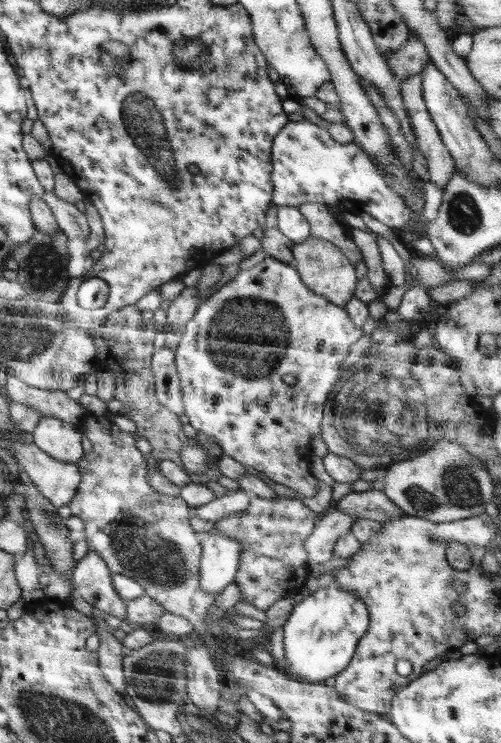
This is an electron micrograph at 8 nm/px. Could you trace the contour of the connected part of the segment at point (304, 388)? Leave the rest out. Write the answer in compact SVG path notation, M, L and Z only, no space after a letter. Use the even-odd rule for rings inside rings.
M266 255L265 259L258 265L241 270L234 279L228 281L219 290L214 292L206 300L199 303L194 316L185 324L182 330L181 341L175 350L175 365L178 371L181 391L183 394L182 402L184 414L188 416L190 426L193 426L198 432L207 434L210 438L216 440L216 444L228 456L234 458L253 472L264 472L266 476L283 484L302 496L311 497L317 492L317 478L311 473L310 458L312 450L310 442L321 433L321 420L323 419L324 402L328 400L328 394L332 390L338 378L343 374L340 364L346 360L350 353L352 345L363 335L361 327L357 327L348 316L344 307L332 304L327 298L320 296L310 290L293 264L276 260L274 256ZM294 374L296 384L288 386L284 384L284 376Z

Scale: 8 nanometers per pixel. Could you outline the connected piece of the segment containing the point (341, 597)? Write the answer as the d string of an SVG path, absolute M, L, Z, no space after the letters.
M333 584L310 593L295 605L286 624L282 626L288 665L286 668L279 666L281 672L291 679L321 684L330 676L335 677L342 672L352 660L360 638L368 631L370 620L364 603L356 598L356 594Z

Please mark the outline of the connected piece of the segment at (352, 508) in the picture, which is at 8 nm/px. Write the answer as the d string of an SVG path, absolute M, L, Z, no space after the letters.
M373 488L366 492L348 493L334 505L342 513L350 513L354 520L368 518L380 523L393 518L404 518L407 515L384 491Z

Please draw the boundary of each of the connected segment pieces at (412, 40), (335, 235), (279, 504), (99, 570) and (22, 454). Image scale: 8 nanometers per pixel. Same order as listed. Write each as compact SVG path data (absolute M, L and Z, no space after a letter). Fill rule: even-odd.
M409 33L406 44L396 50L395 53L382 55L386 63L390 65L390 71L398 79L398 82L402 82L409 76L420 74L424 67L432 64L424 42L415 33Z
M308 203L298 207L309 222L312 237L322 238L335 244L354 264L363 258L352 240L352 227L334 215L326 205Z
M251 495L244 512L230 514L215 524L214 530L236 539L240 544L240 561L234 584L240 588L246 608L267 611L278 599L296 595L307 583L310 571L304 542L321 514L310 510L300 499L260 498Z
M89 550L86 556L75 564L71 574L74 593L101 614L109 614L128 622L125 601L114 590L112 576L113 572L107 568L100 555Z
M9 442L6 444L6 450L10 452L8 455L5 453L6 458L12 456L14 462L18 462L20 468L26 471L42 496L47 498L55 509L70 504L71 498L75 496L81 481L77 463L52 458L52 455L49 455L47 451L40 450L40 447L36 446L34 442Z

